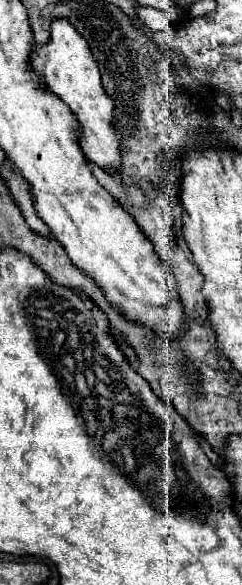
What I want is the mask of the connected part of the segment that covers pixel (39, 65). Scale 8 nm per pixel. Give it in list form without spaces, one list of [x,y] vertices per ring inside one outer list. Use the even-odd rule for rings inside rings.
[[[55,18],[51,24],[51,40],[43,46],[35,48],[35,56],[31,58],[33,68],[45,78],[43,84],[57,94],[75,114],[75,118],[79,120],[79,146],[85,152],[85,156],[95,162],[101,168],[111,168],[115,170],[119,166],[119,136],[113,130],[113,120],[111,120],[111,112],[113,112],[113,100],[105,94],[103,84],[101,84],[101,74],[99,74],[99,66],[91,54],[91,48],[87,44],[87,40],[75,30],[75,26],[65,20],[65,18]]]

